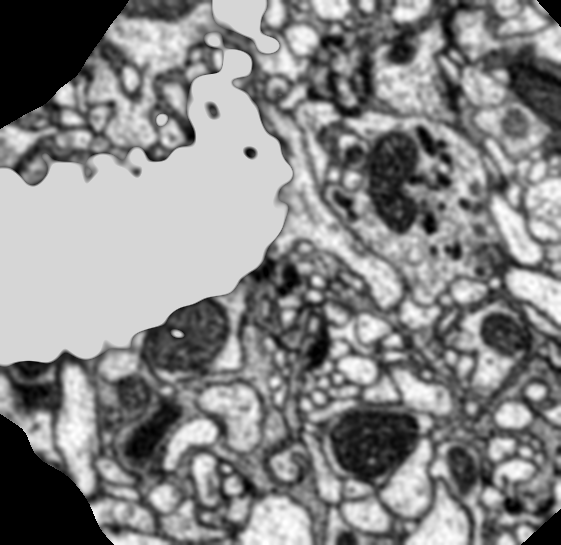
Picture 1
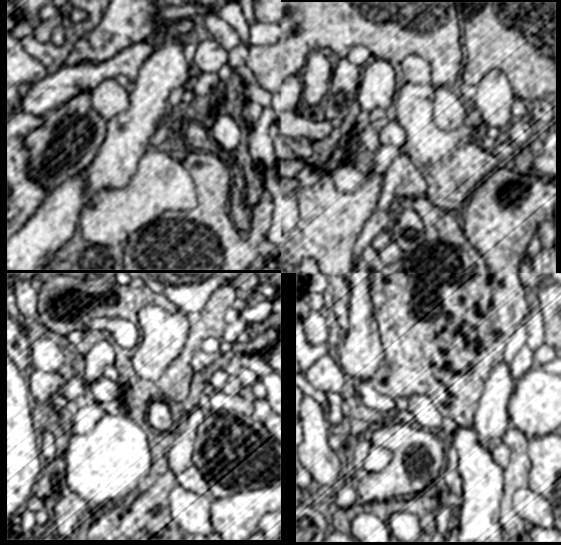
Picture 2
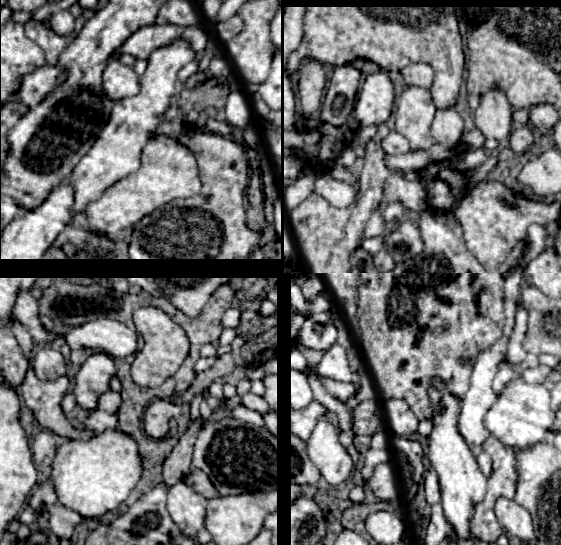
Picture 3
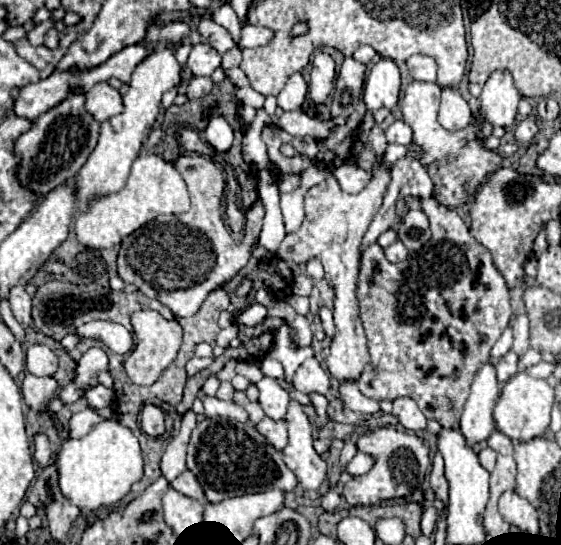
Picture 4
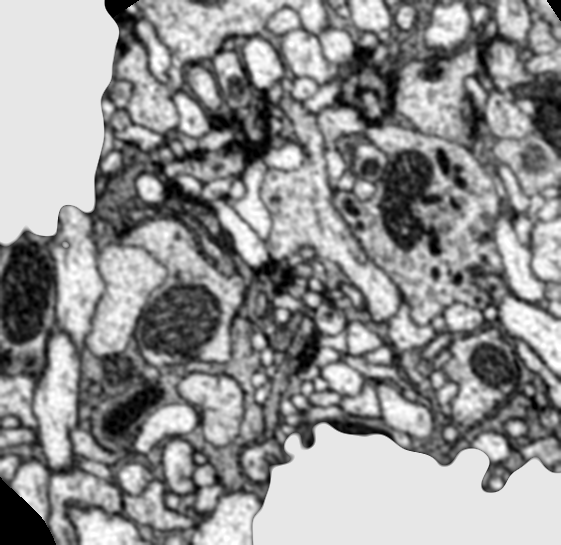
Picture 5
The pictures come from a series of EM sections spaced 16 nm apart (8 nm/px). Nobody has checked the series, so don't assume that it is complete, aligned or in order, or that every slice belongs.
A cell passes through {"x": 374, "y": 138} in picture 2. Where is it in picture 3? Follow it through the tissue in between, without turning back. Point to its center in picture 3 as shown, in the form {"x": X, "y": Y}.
{"x": 324, "y": 236}

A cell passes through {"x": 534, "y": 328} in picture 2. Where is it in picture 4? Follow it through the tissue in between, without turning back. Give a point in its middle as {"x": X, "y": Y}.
{"x": 521, "y": 324}

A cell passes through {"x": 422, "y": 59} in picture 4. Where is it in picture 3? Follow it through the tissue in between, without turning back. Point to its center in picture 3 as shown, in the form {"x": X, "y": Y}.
{"x": 421, "y": 76}

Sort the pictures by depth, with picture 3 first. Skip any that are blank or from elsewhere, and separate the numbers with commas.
3, 5, 1, 4, 2

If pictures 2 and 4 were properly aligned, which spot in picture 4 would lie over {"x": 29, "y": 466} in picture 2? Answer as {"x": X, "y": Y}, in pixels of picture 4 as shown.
{"x": 22, "y": 472}

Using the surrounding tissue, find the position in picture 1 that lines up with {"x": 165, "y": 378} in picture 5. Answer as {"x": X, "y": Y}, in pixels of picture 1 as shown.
{"x": 182, "y": 394}

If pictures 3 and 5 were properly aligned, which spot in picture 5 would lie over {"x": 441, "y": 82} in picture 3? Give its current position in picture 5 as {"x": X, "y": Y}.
{"x": 307, "y": 13}

